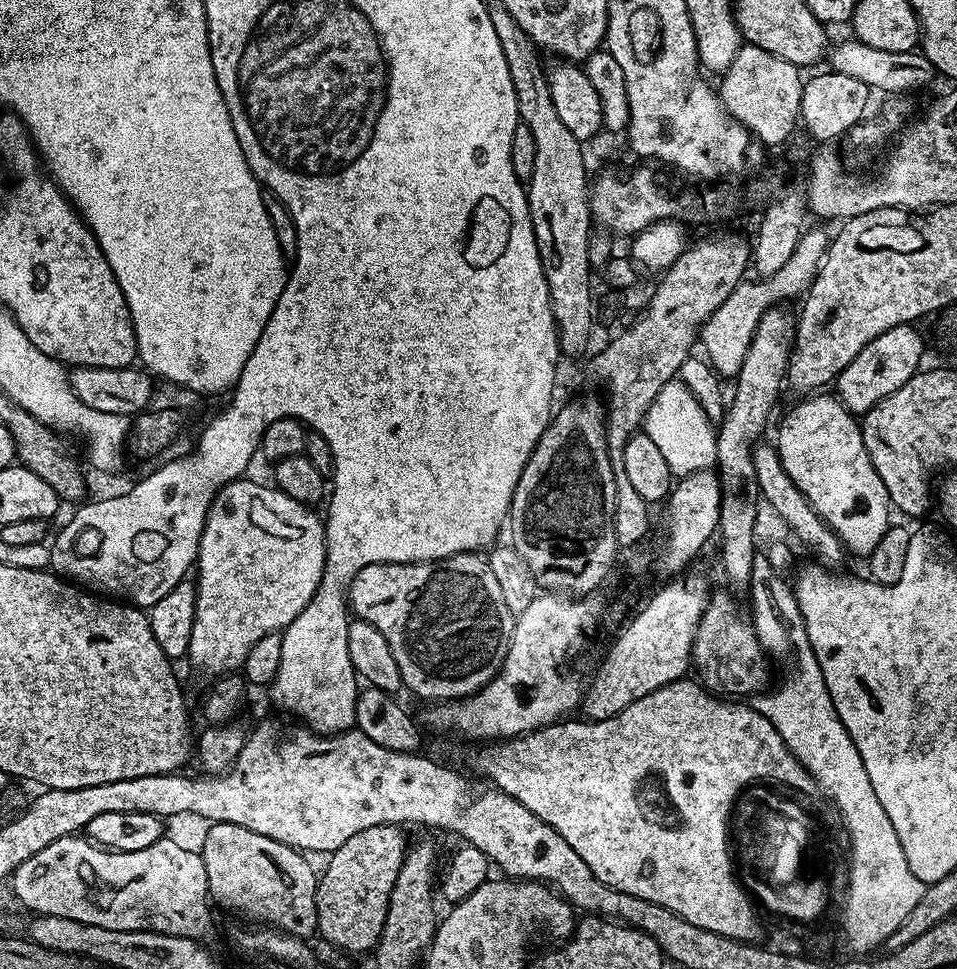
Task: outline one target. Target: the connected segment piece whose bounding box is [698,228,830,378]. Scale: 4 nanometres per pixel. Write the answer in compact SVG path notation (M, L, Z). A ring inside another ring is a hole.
M820 228L807 229L797 242L792 256L779 272L770 278L745 278L741 280L734 288L734 294L729 296L726 302L704 323L698 337L700 346L701 349L706 350L705 357L719 377L732 376L731 378L734 378L739 375L742 364L745 362L746 351L752 345L757 324L767 311L777 307L778 302L806 294L816 278L822 261L824 261L829 243L829 233L826 234Z

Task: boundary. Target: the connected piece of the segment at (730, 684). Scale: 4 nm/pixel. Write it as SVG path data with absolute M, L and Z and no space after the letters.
M713 591L692 643L691 667L694 672L696 668L695 675L704 687L713 694L723 694L728 698L751 697L769 687L768 664L770 668L769 657L756 637L756 627L746 612L744 616L739 602L728 592Z

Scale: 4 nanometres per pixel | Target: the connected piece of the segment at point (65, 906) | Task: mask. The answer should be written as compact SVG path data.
M77 834L60 838L18 866L10 877L17 898L37 915L72 918L106 930L156 932L200 938L208 928L208 879L203 855L183 848L176 840L162 838L143 850L114 851Z

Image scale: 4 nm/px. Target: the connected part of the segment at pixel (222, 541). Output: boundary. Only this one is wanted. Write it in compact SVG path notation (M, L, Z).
M241 478L230 481L213 498L212 504L208 507L208 517L204 523L200 549L196 555L194 565L196 613L194 614L194 626L190 630L190 646L188 647L187 659L189 661L192 660L194 667L201 668L206 675L212 676L211 678L219 678L225 674L235 673L237 670L243 669L250 650L259 640L266 638L266 634L280 632L288 628L290 622L294 622L294 618L298 618L298 614L302 614L302 610L308 605L310 598L318 590L320 579L322 578L322 570L324 569L324 520L321 517L316 517L312 513L315 511L309 505L302 502L294 502L294 498L290 498L280 488L275 486L267 488L266 485L259 484L256 480L248 479Z

